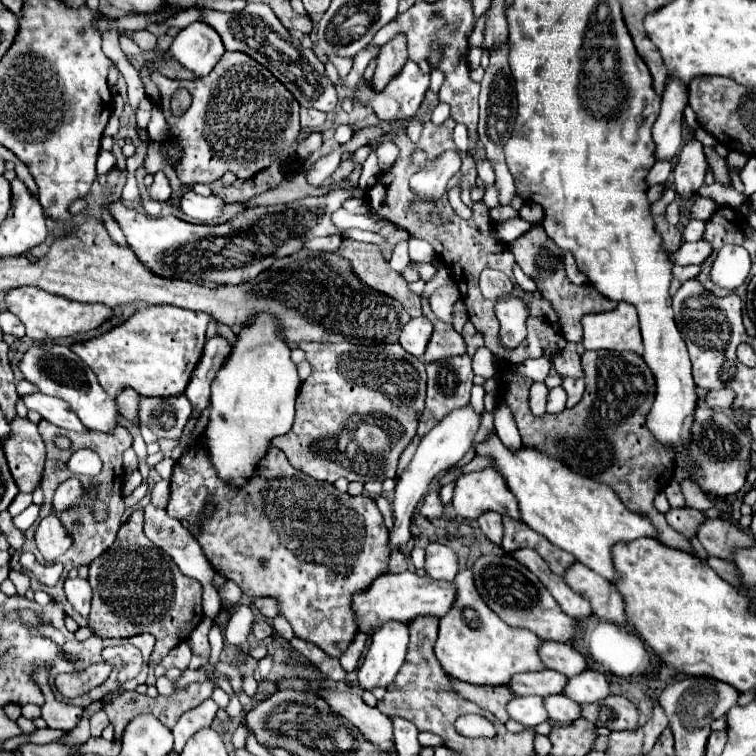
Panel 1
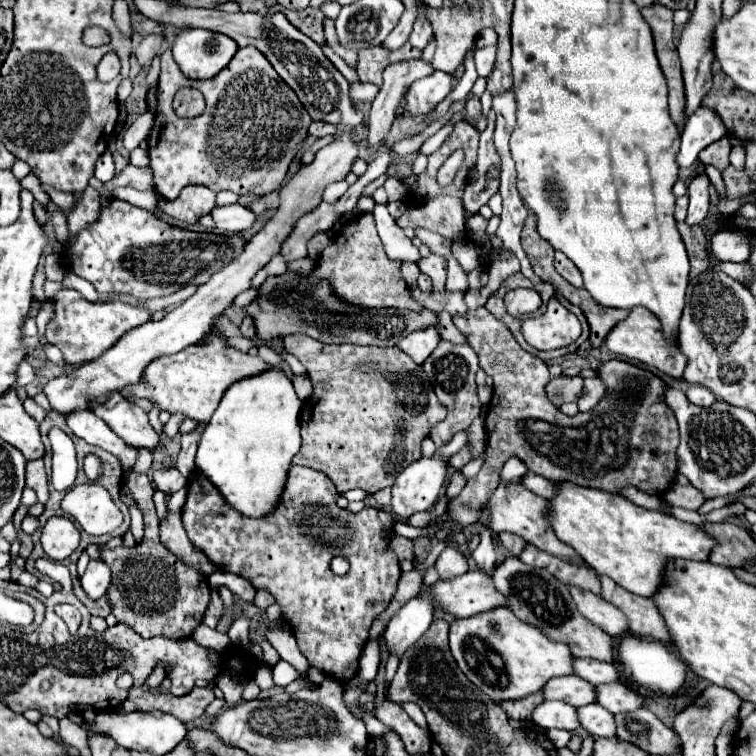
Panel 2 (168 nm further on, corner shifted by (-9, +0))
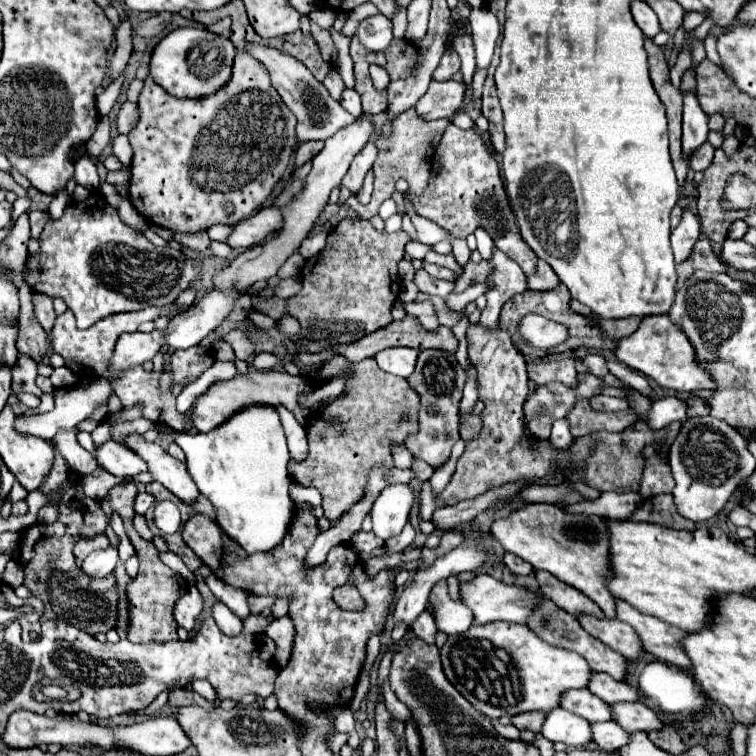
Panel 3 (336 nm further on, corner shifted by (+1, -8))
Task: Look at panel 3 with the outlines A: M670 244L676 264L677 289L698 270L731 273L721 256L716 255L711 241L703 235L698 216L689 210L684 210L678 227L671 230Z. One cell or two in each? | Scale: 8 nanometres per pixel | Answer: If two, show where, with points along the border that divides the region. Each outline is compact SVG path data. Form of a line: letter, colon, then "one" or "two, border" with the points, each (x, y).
A: two, border (702, 234), (688, 257), (683, 262), (676, 264)

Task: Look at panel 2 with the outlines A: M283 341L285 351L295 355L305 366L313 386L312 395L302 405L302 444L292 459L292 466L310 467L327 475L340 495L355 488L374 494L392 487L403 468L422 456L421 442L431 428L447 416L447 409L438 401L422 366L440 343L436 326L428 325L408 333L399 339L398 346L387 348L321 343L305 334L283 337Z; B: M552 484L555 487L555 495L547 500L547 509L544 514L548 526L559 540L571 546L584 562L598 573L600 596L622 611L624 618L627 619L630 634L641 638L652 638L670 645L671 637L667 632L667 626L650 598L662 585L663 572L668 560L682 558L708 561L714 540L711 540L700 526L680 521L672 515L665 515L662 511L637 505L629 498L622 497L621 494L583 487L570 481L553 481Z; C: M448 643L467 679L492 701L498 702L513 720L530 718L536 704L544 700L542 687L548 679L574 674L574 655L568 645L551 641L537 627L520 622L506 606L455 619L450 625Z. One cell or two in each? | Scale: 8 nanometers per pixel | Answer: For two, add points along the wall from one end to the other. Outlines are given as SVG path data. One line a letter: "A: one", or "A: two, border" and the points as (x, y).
A: two, border (398, 345), (416, 362), (421, 364)
B: two, border (599, 576), (606, 574), (627, 590), (649, 598)
C: two, border (541, 690), (536, 690), (520, 698), (498, 702)

